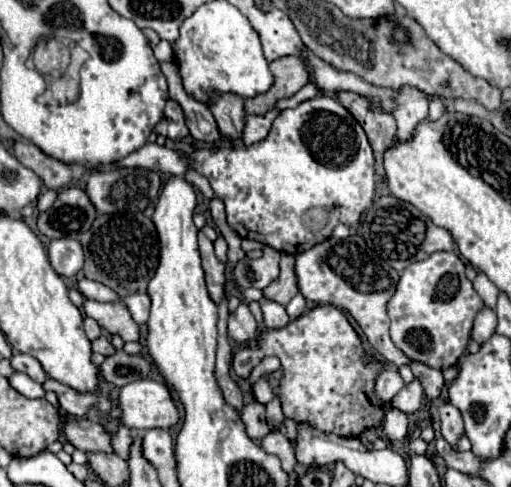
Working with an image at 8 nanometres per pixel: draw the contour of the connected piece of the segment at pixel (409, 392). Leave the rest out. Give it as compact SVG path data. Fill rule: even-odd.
M413 380L411 384L403 386L401 392L397 392L397 396L393 396L391 408L397 408L407 416L411 416L413 412L419 410L421 402L423 402L423 386L419 380Z

